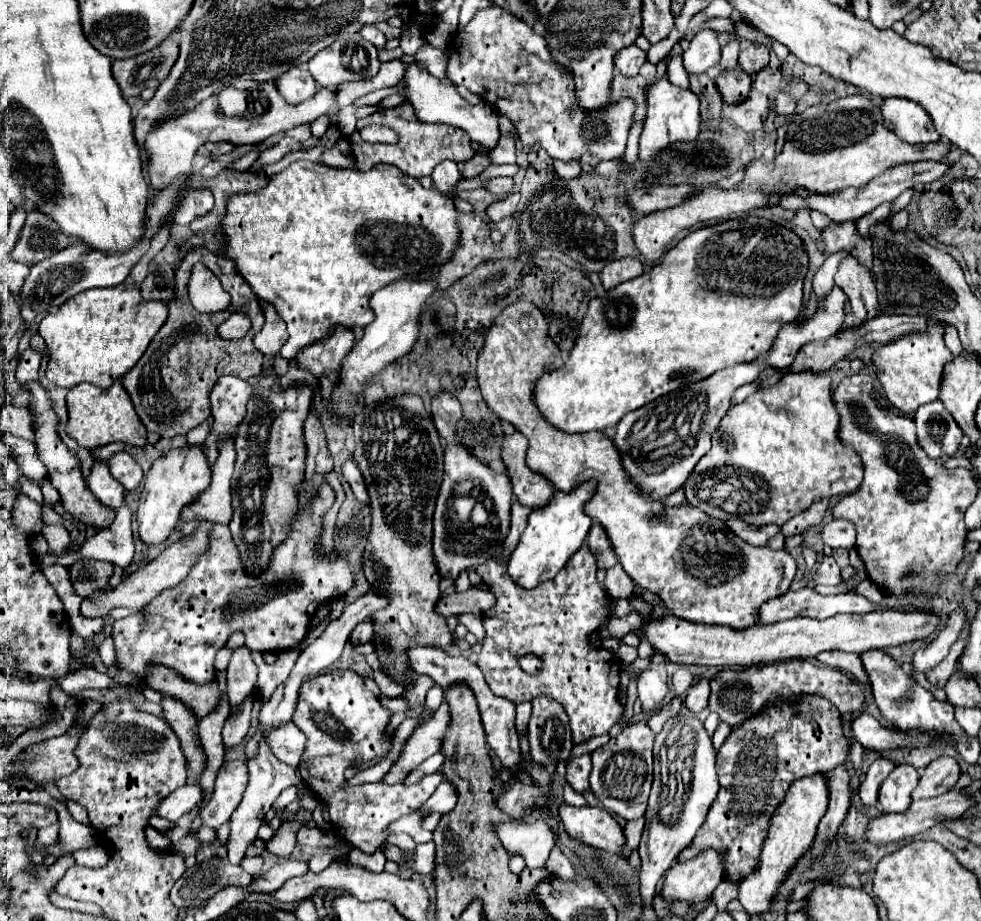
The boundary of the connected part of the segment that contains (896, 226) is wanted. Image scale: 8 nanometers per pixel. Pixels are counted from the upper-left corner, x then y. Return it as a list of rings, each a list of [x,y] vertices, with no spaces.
[[[903,209],[895,214],[891,221],[891,231],[893,233],[904,230],[908,225],[908,212]]]

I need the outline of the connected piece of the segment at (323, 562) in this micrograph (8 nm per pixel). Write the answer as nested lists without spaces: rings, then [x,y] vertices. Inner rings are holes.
[[[322,483],[316,489],[316,501],[308,509],[298,503],[292,533],[276,547],[276,553],[256,577],[244,573],[232,533],[222,525],[214,525],[208,535],[208,553],[192,565],[188,581],[182,581],[176,589],[166,589],[138,613],[114,621],[116,657],[122,669],[136,673],[138,683],[134,685],[144,683],[142,675],[148,661],[162,663],[192,683],[214,681],[214,655],[238,629],[246,633],[246,643],[254,653],[278,653],[298,647],[310,631],[316,609],[344,597],[354,587],[348,561],[336,549],[324,551],[320,543],[322,521],[334,499],[334,489]]]

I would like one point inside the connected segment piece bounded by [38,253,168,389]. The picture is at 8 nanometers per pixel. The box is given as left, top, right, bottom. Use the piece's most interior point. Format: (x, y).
(97, 336)

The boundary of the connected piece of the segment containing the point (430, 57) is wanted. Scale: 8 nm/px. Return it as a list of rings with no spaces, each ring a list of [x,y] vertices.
[[[424,45],[418,49],[418,53],[414,57],[424,65],[424,69],[428,69],[428,73],[440,75],[440,79],[446,77],[446,59],[448,57],[444,57],[444,53],[440,49],[436,49],[436,47],[432,49],[430,45]]]

